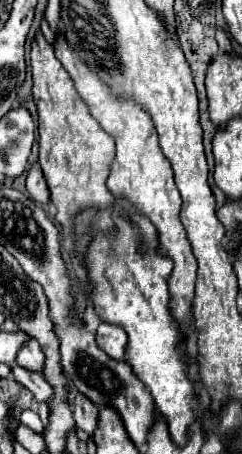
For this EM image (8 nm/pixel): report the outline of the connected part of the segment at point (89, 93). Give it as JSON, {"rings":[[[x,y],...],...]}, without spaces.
{"rings":[[[63,29],[57,33],[53,47],[55,47],[57,59],[63,63],[65,71],[75,81],[75,89],[79,91],[81,99],[87,103],[91,115],[115,139],[117,151],[115,151],[113,163],[111,163],[111,175],[107,179],[109,191],[115,197],[129,199],[141,213],[145,213],[153,221],[153,225],[159,231],[161,253],[163,255],[169,255],[175,261],[175,271],[173,271],[173,275],[169,279],[169,291],[173,295],[173,299],[171,299],[171,305],[173,305],[171,311],[173,311],[173,317],[179,323],[185,321],[185,327],[187,327],[189,325],[187,311],[191,307],[193,291],[195,291],[197,259],[195,259],[195,255],[191,251],[191,243],[189,243],[189,239],[185,235],[185,227],[183,227],[183,223],[179,219],[181,195],[179,195],[179,189],[173,183],[171,163],[161,153],[161,147],[159,147],[159,141],[157,141],[157,131],[153,127],[153,121],[151,121],[149,113],[141,105],[135,105],[133,99],[123,99],[121,95],[113,95],[111,87],[105,81],[101,81],[101,77],[97,77],[89,69],[89,65],[85,65],[85,61],[79,59],[79,55],[75,53],[75,49],[65,39]]]}

